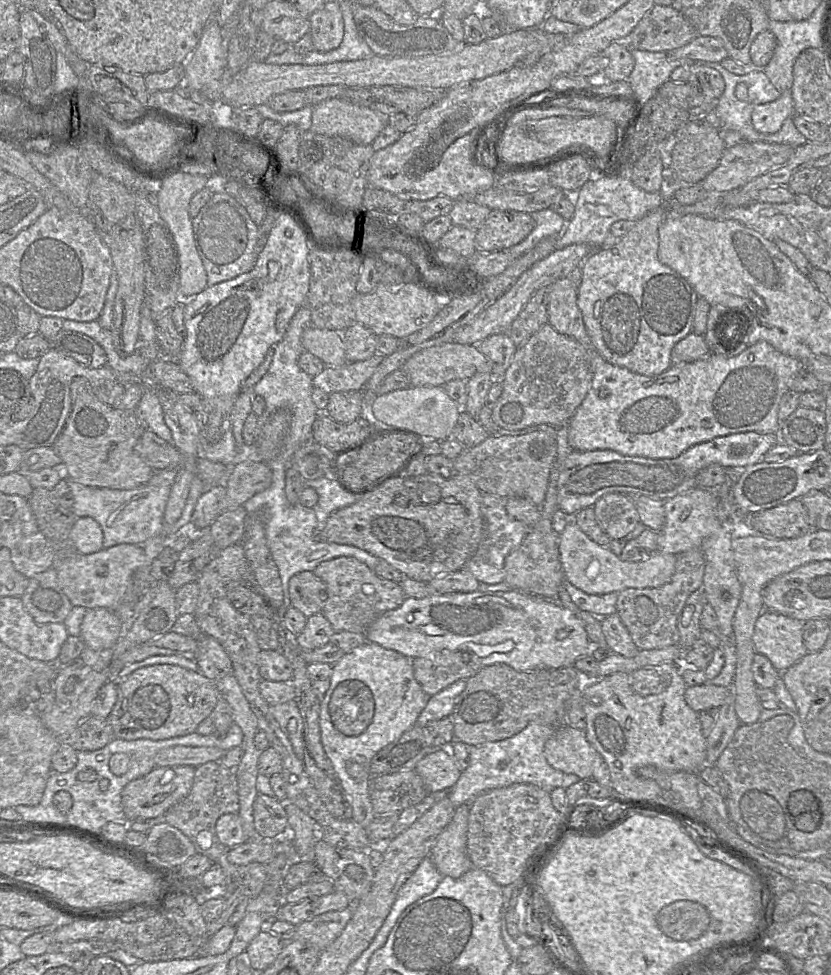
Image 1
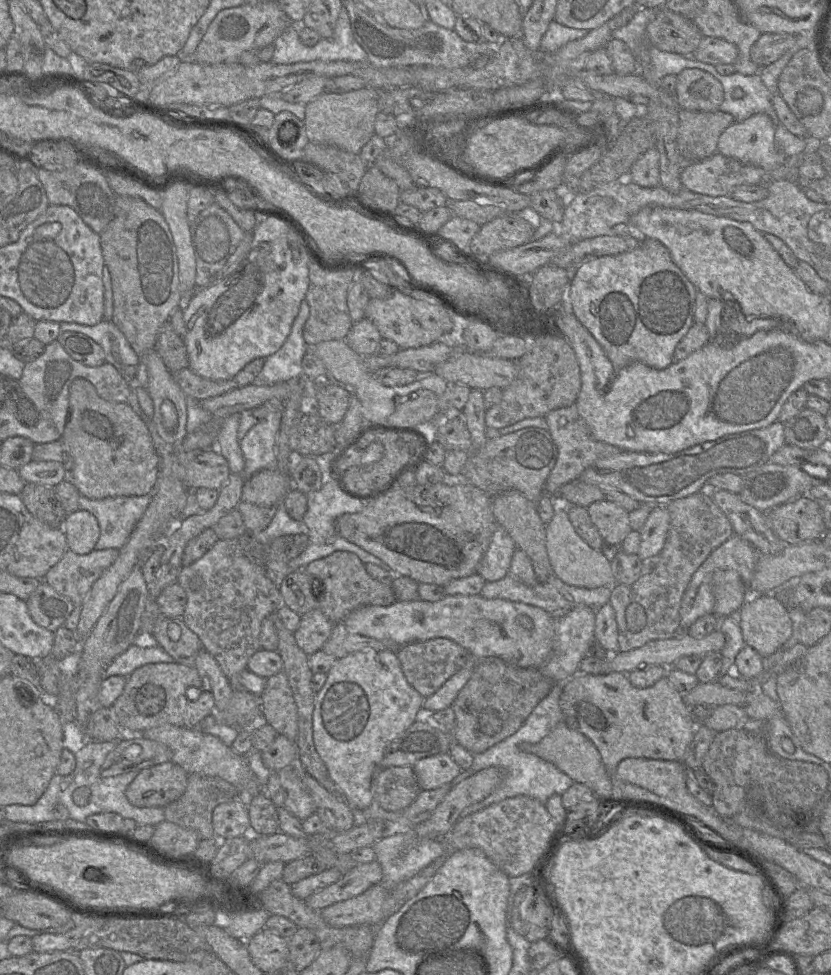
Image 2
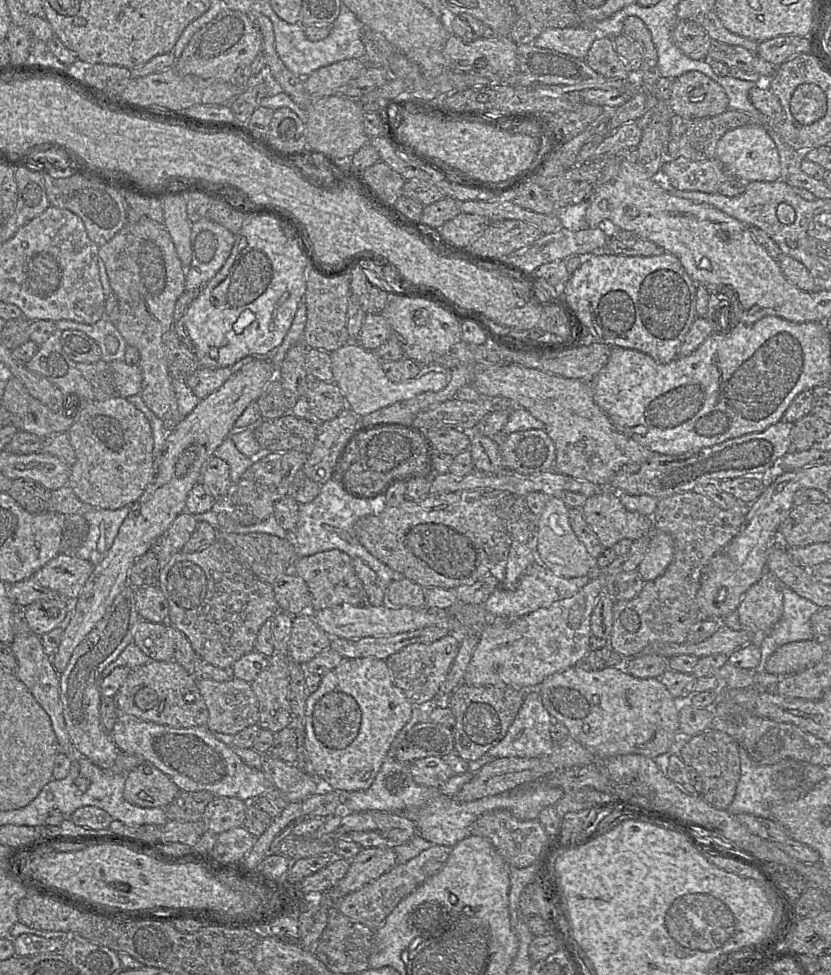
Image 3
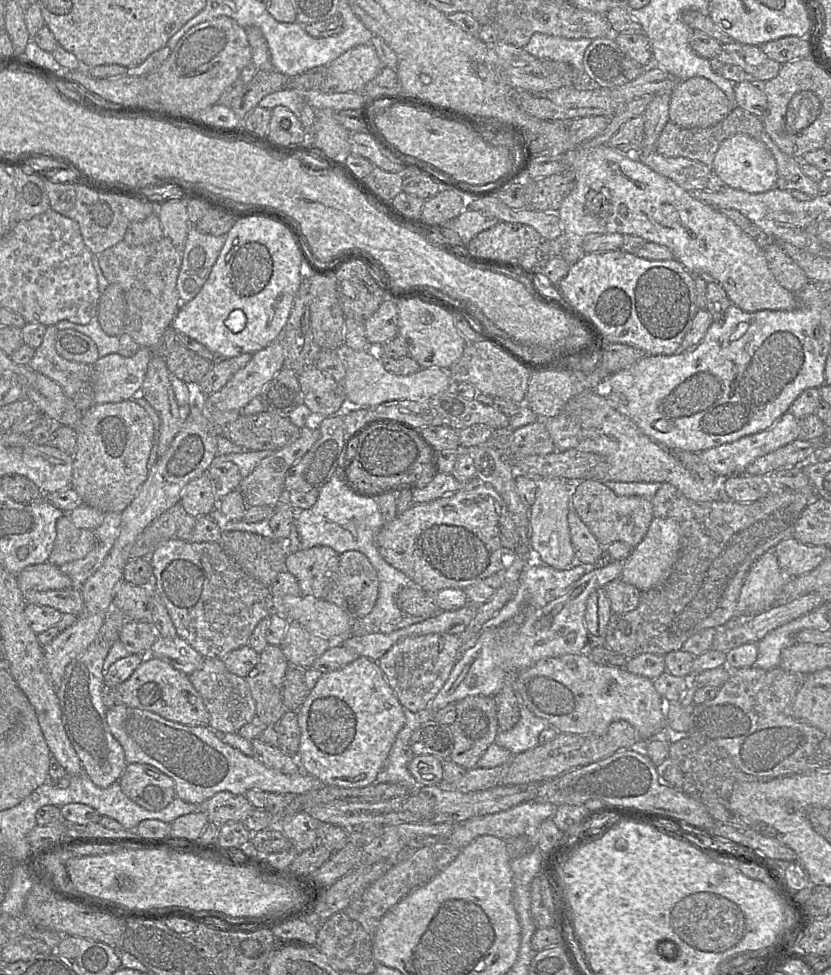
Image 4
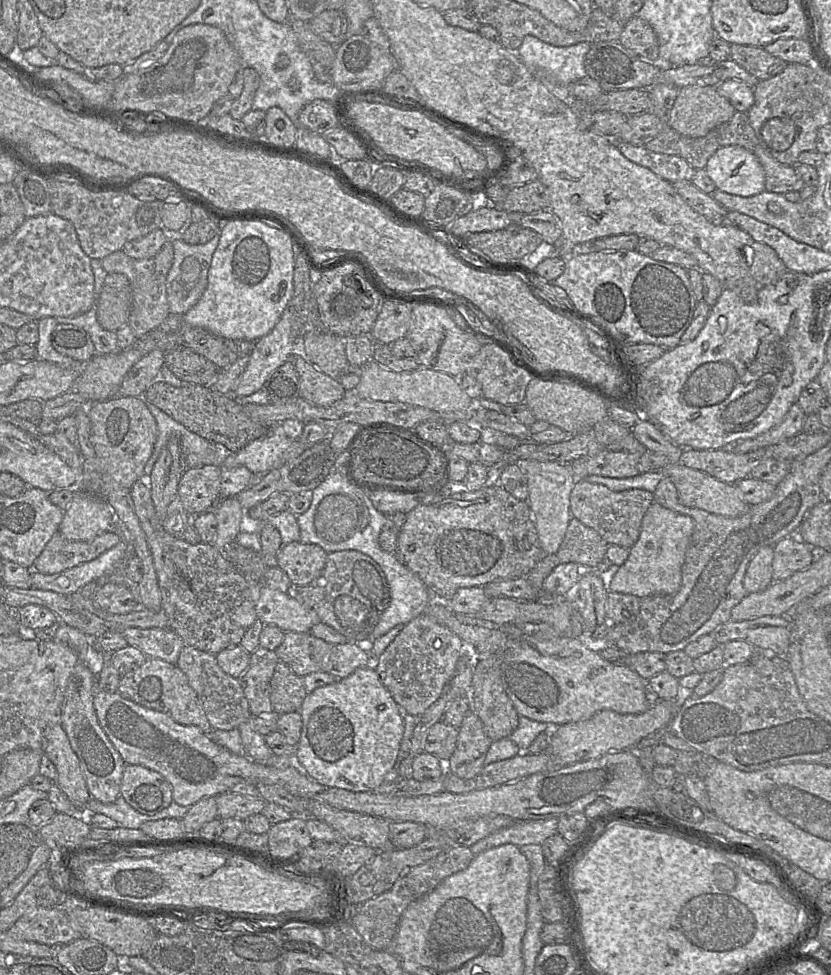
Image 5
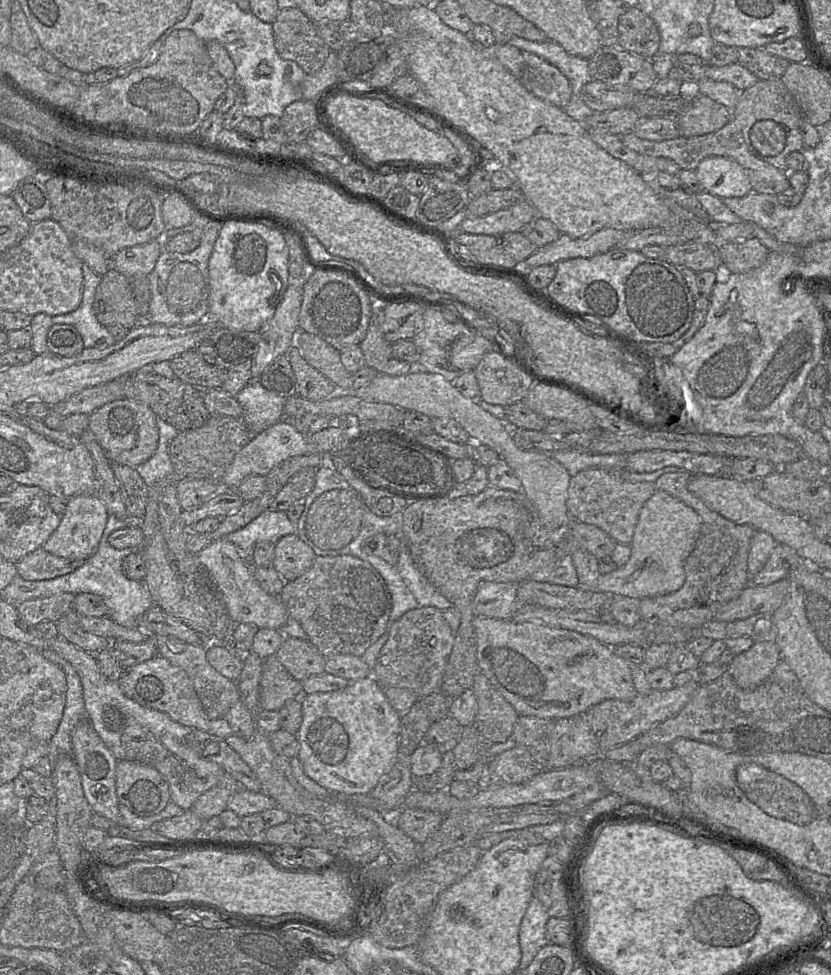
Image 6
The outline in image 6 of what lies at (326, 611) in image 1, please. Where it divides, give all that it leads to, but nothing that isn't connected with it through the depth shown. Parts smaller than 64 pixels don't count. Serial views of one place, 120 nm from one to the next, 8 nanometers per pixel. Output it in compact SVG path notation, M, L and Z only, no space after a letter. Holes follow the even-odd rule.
M297 534L281 537L275 543L272 567L285 581L292 581L304 574L317 555Z

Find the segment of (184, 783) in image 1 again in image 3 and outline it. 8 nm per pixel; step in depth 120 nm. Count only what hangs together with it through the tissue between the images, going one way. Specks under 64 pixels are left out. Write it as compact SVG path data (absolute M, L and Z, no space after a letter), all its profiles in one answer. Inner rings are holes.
M144 761L127 773L123 795L132 805L166 809L179 791L169 776Z

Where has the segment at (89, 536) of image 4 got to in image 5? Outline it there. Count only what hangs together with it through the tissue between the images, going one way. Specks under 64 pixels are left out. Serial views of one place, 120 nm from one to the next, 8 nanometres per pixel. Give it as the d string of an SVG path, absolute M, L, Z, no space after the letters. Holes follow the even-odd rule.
M57 531L36 558L33 571L57 574L97 558L120 541L119 534L105 532L90 541L71 541Z

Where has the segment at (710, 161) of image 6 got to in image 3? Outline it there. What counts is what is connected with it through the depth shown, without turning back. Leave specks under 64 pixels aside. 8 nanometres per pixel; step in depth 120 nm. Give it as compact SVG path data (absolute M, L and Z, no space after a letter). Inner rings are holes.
M749 124L726 132L717 143L716 159L733 176L745 182L774 182L780 178L781 168L776 145L762 125Z

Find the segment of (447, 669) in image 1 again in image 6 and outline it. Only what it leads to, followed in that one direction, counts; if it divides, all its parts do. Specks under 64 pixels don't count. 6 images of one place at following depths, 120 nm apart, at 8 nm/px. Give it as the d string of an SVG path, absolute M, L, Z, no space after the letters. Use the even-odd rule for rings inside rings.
M432 606L411 609L394 621L387 632L388 640L380 650L372 676L382 687L408 688L419 697L439 691L455 640L442 611Z

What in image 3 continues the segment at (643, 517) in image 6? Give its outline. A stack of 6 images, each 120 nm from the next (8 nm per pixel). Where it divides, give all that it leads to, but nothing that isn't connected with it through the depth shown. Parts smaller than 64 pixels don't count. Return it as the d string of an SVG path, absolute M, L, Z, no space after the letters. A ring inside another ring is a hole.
M653 529L647 552L637 571L644 582L661 576L674 557L672 537L663 531Z

